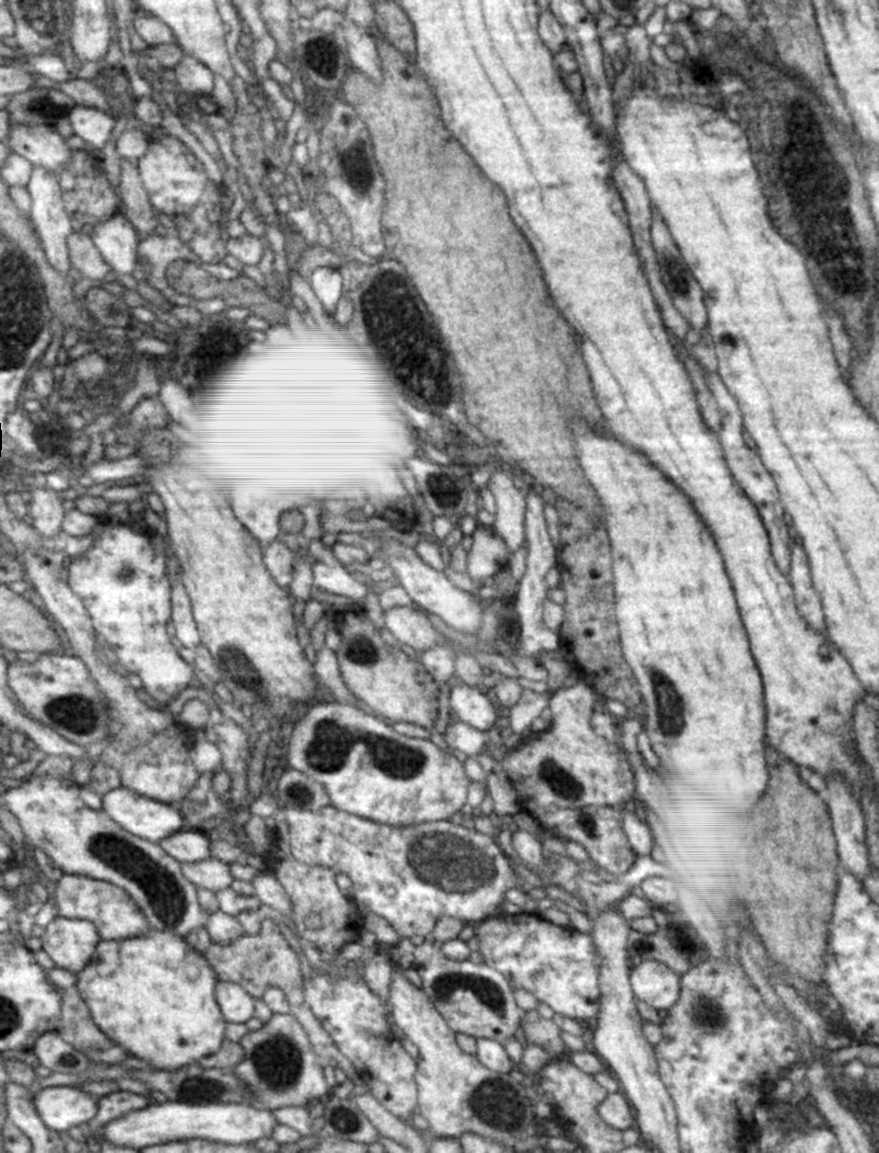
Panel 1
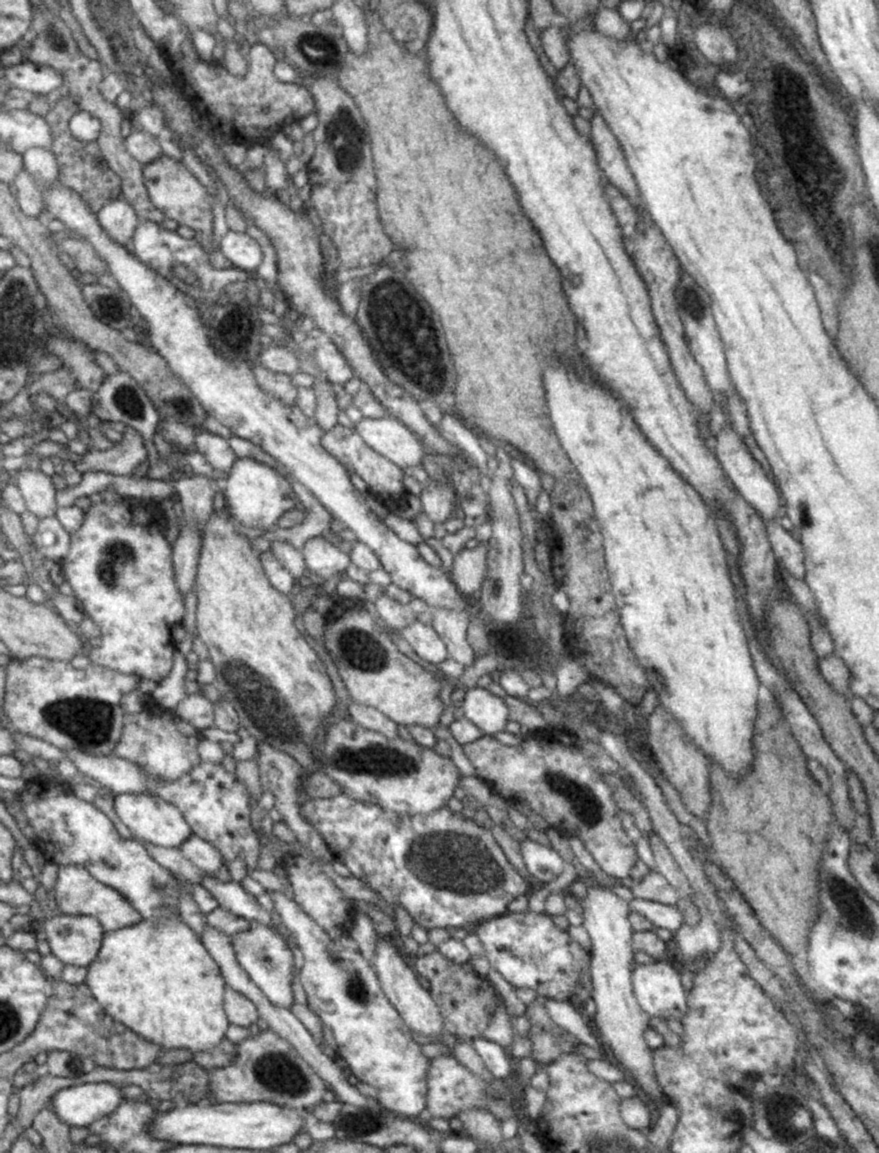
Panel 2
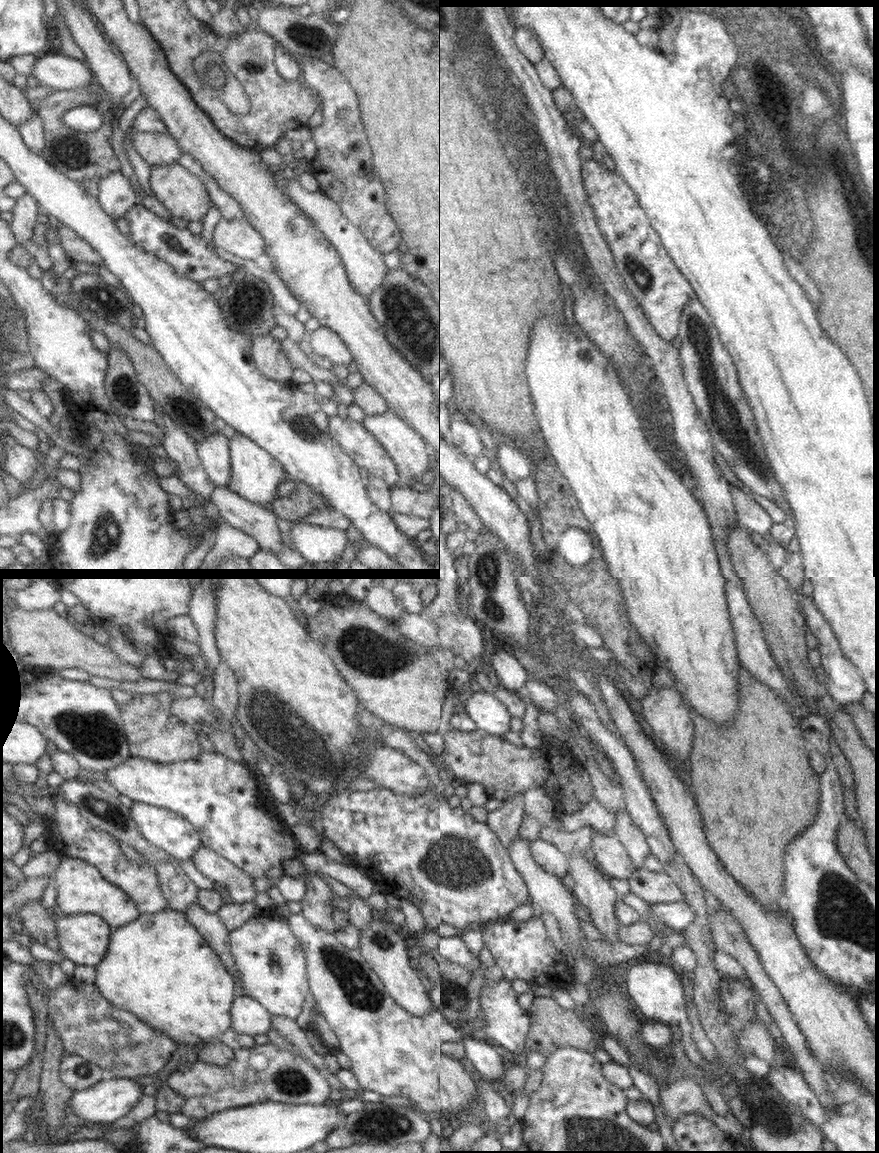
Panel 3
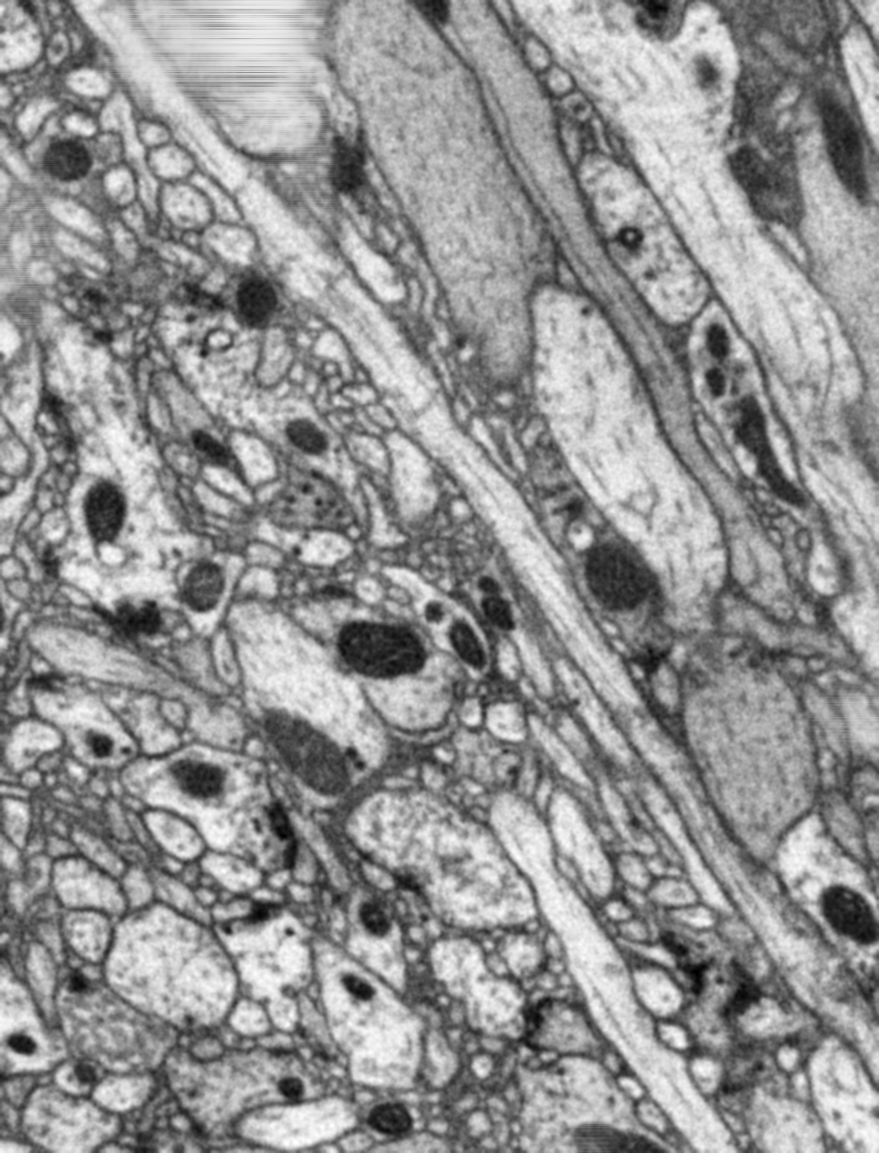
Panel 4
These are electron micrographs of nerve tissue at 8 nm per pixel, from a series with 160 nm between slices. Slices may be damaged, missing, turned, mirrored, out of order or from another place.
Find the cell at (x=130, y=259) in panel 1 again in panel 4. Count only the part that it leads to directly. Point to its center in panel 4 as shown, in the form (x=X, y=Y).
(x=118, y=185)

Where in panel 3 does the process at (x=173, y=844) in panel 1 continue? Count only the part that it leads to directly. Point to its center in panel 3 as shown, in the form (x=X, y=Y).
(x=240, y=886)

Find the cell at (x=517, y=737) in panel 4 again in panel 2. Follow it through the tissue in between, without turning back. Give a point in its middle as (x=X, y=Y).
(x=490, y=715)

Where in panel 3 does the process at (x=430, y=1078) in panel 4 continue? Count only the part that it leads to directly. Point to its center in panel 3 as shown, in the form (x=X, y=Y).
(x=454, y=1090)

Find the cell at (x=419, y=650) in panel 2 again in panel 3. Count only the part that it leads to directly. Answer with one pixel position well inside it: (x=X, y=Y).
(x=420, y=629)

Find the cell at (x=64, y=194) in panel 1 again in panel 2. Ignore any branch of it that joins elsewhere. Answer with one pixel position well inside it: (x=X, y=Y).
(x=81, y=167)

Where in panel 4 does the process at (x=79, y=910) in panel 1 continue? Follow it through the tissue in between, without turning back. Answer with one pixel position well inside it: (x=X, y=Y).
(x=78, y=885)

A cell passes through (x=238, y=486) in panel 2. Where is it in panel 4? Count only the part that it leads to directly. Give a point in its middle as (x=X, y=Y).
(x=257, y=464)

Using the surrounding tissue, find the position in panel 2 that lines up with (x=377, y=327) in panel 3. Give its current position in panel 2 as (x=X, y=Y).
(x=378, y=335)

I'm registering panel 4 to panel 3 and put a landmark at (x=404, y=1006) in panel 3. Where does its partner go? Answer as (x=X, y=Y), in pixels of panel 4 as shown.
(x=401, y=1004)

